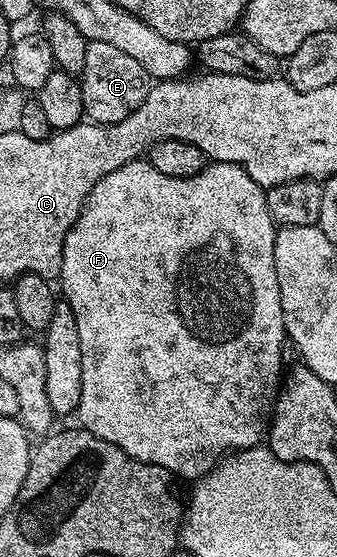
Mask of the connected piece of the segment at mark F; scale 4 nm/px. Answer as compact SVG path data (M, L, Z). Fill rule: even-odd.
M139 158L120 166L120 170L112 170L112 174L104 174L96 186L88 194L76 222L68 230L64 238L64 250L62 251L62 270L60 281L62 280L62 292L65 303L70 305L72 314L76 318L76 330L80 330L80 354L82 355L82 385L80 386L80 402L76 413L77 423L85 428L87 432L96 438L104 438L104 442L112 442L124 450L132 458L140 462L148 462L156 466L164 466L164 470L171 472L176 478L182 476L189 482L197 481L199 478L207 476L211 470L227 454L240 452L244 448L257 448L263 443L268 432L270 417L274 415L274 402L278 399L278 390L284 379L284 365L282 363L282 347L287 342L286 323L284 322L284 310L280 306L280 282L276 278L276 234L278 228L275 225L272 214L266 205L265 191L260 187L244 168L239 164L220 164L217 162L207 163L200 174L189 176L188 178L172 178L168 174L160 174L156 166L150 164L149 159Z

